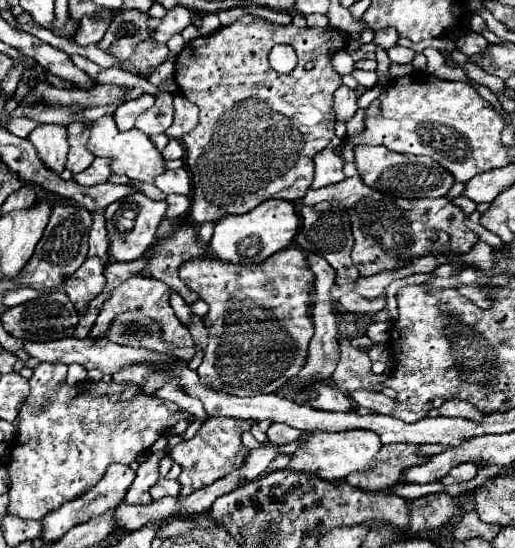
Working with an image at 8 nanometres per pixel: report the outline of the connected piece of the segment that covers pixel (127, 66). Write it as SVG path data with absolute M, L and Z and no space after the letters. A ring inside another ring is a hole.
M149 38L149 40L141 42L141 44L133 50L133 54L129 56L129 60L123 62L123 70L145 78L145 76L149 76L157 66L161 66L169 56L171 56L171 52L169 52L167 46L155 46L155 42L151 42L151 38Z

